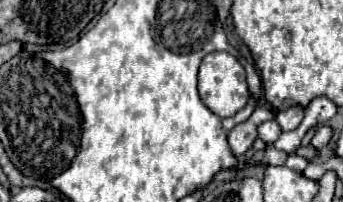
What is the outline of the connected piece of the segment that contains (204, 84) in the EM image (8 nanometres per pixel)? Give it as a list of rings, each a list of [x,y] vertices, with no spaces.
[[[210,52],[200,64],[198,94],[216,116],[234,116],[250,100],[244,68],[228,52]]]

